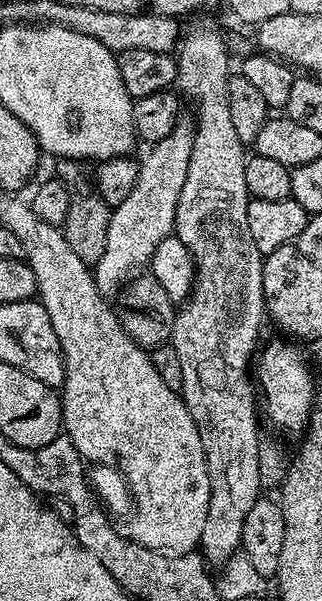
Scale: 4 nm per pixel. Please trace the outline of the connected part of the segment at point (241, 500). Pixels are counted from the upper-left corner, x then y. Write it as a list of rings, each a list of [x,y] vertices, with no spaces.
[[[198,26],[187,34],[185,31],[176,50],[178,64],[176,86],[183,95],[186,93],[188,97],[194,98],[195,104],[198,105],[198,122],[196,121],[194,126],[192,156],[188,160],[184,188],[180,188],[180,200],[176,204],[174,220],[174,234],[194,257],[194,284],[190,287],[189,298],[177,307],[169,345],[174,346],[176,356],[180,356],[180,369],[184,371],[180,391],[182,402],[196,424],[196,432],[200,432],[200,444],[204,444],[204,456],[208,464],[210,499],[208,520],[204,520],[200,550],[210,564],[226,563],[239,553],[244,519],[248,517],[248,511],[251,510],[252,504],[256,504],[264,489],[260,472],[260,441],[258,442],[260,410],[256,405],[256,386],[252,381],[252,363],[260,346],[258,332],[262,328],[262,318],[264,322],[266,314],[262,275],[264,255],[260,248],[256,248],[252,241],[252,231],[248,229],[248,204],[251,197],[244,184],[244,168],[248,154],[247,151],[242,151],[245,150],[244,144],[240,136],[236,136],[236,128],[232,125],[232,116],[226,103],[226,89],[232,73],[229,57],[231,58],[227,41],[224,38],[222,40],[210,26]]]

